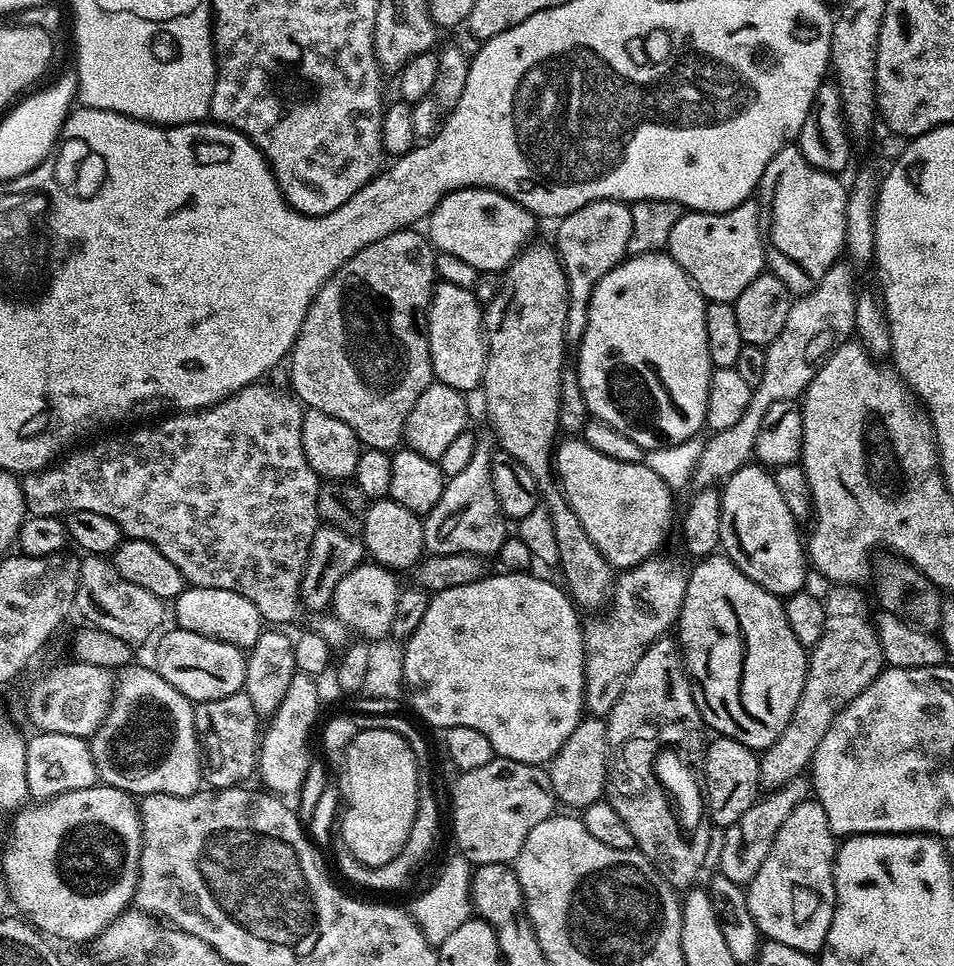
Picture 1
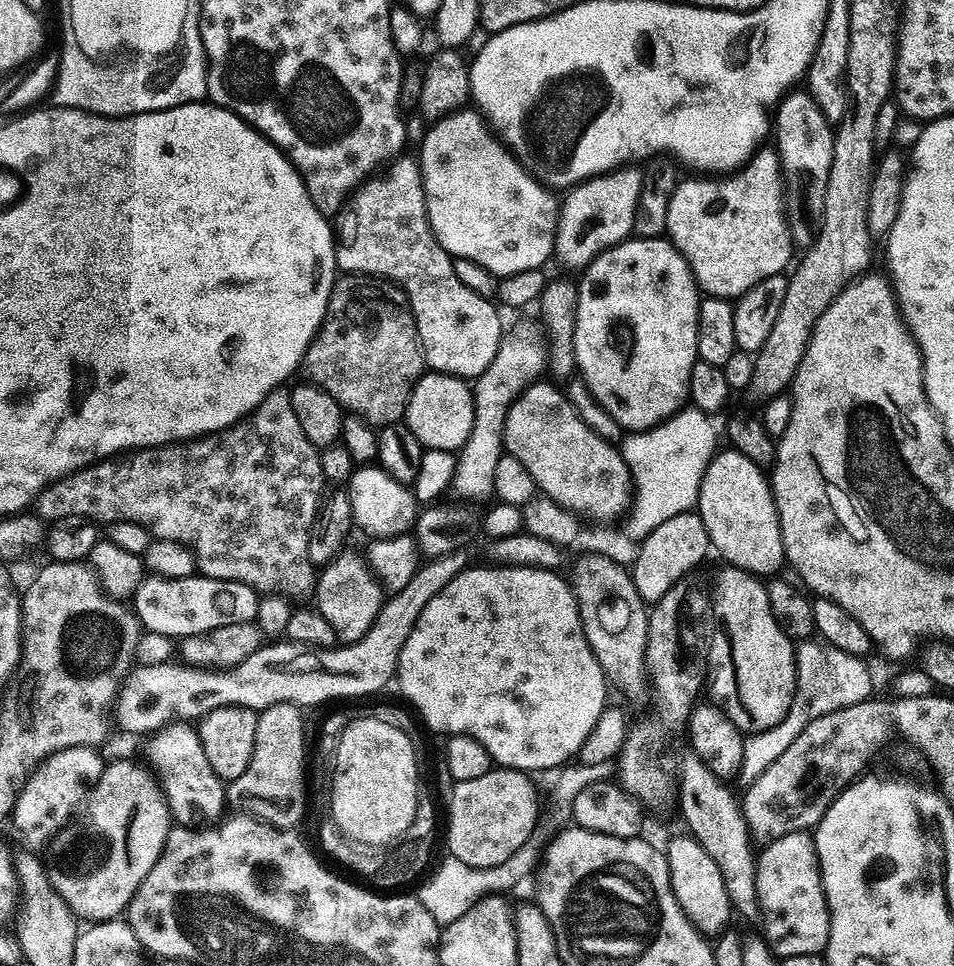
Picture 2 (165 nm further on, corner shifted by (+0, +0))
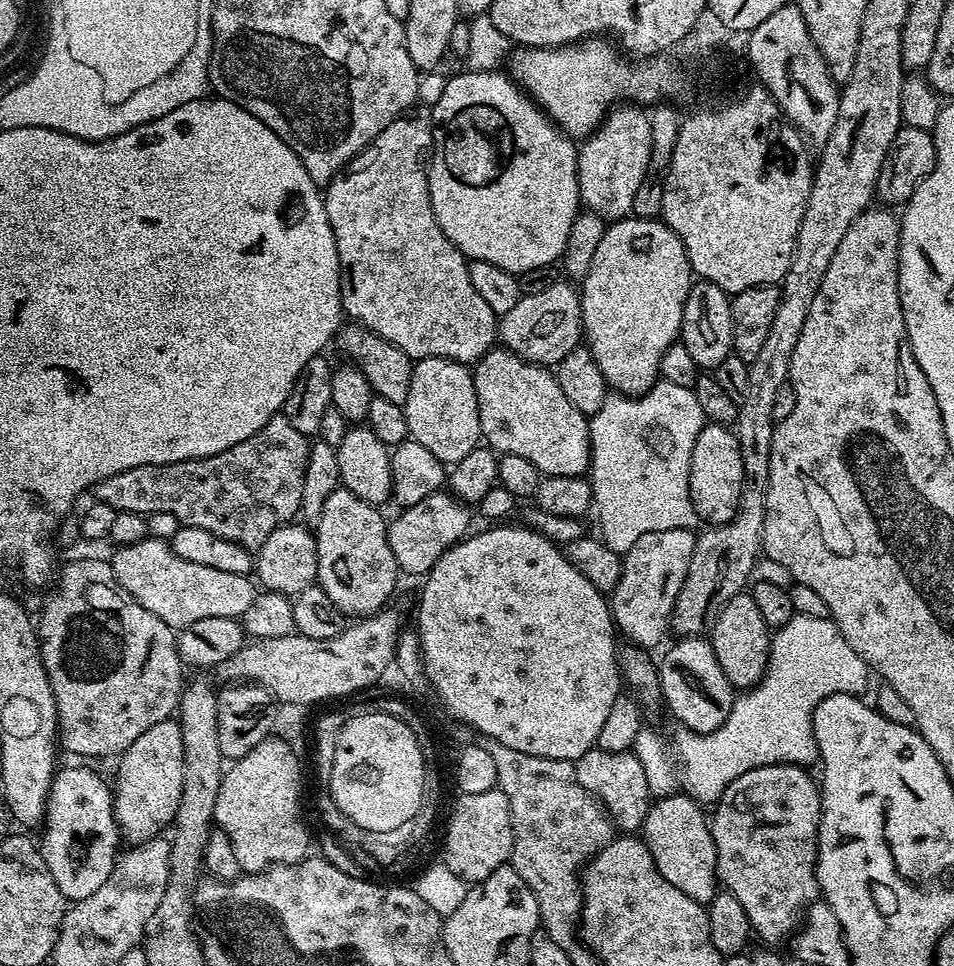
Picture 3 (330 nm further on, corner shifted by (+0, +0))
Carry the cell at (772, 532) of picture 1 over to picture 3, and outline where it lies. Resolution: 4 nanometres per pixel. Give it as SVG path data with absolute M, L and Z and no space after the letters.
M705 423L698 436L698 442L694 442L694 454L690 454L690 478L688 481L690 482L692 505L697 517L705 525L728 524L736 517L737 512L740 511L740 499L744 496L746 481L744 479L742 454L736 441L735 431L731 427L722 424Z

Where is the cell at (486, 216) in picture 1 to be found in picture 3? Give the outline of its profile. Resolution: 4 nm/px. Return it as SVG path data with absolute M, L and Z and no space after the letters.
M467 70L452 76L444 84L444 93L440 101L432 108L431 119L434 121L432 128L432 147L430 149L430 163L428 169L428 189L430 190L430 202L434 210L434 218L440 229L450 238L452 245L463 252L468 260L481 260L482 262L494 262L494 266L502 266L502 270L510 270L517 274L535 268L547 268L555 265L561 259L567 238L570 237L571 224L577 213L581 211L580 187L578 186L578 170L576 158L577 145L573 137L560 131L548 118L548 113L520 87L511 75L504 76L497 70Z

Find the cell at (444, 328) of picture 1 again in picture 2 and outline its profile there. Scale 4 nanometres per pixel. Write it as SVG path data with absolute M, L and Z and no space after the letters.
M404 154L391 161L388 170L385 176L373 175L355 193L351 203L340 209L334 224L334 232L338 237L337 269L344 274L369 274L378 278L387 273L384 271L389 264L393 272L391 275L406 293L408 305L416 319L416 329L420 335L420 349L424 352L425 365L433 372L445 372L461 378L478 377L482 374L482 370L486 370L486 366L490 366L490 362L494 362L494 354L498 354L498 346L502 339L500 316L496 313L497 305L487 296L474 294L474 290L467 288L458 279L458 274L454 274L454 259L440 245L428 221L419 163L413 157L411 160L408 154Z

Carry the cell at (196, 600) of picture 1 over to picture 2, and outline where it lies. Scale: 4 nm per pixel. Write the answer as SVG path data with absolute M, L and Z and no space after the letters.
M148 574L136 591L134 611L147 631L183 638L218 630L218 626L234 626L234 622L253 622L260 602L258 593L242 582L226 582L199 574L186 578L162 578Z

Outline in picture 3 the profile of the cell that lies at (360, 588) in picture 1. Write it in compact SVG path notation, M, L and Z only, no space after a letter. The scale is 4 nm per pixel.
M441 490L417 505L403 509L396 519L391 520L388 541L394 552L397 569L403 575L406 573L417 578L427 575L441 554L467 535L472 516L460 503L449 491Z

